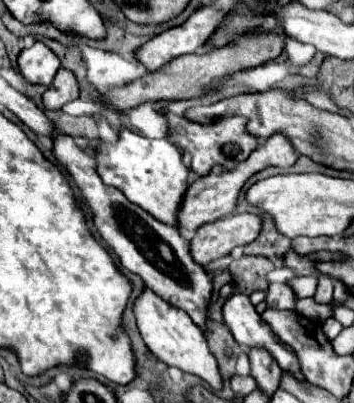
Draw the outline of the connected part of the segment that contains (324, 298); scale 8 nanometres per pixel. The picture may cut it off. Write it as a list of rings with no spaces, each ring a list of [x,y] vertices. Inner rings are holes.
[[[321,275],[319,277],[319,289],[317,289],[317,295],[313,299],[317,303],[331,305],[333,303],[333,283],[335,283],[335,279],[331,275]]]

